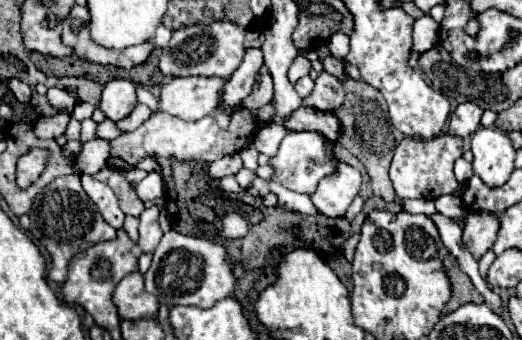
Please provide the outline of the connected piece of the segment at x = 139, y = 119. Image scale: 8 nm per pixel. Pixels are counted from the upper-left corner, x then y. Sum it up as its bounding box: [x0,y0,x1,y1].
[117,104,151,132]

